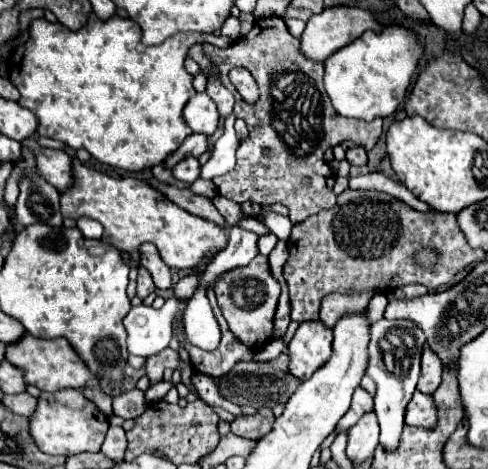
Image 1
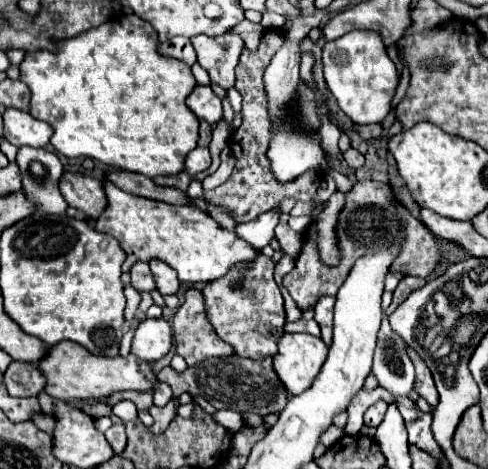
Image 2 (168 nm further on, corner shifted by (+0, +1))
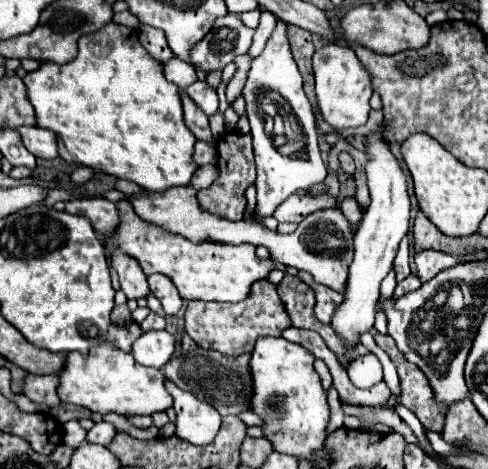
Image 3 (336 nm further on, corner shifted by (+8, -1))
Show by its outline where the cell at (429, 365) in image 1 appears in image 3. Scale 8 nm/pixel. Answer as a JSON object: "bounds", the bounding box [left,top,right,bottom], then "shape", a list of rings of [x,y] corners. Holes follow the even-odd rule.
{"bounds":[374,335,446,433],"shape":[[[374,335],[374,341],[392,359],[392,363],[398,369],[398,377],[400,377],[402,395],[398,399],[390,397],[388,399],[388,407],[394,409],[396,405],[404,405],[406,409],[410,409],[420,419],[424,429],[442,433],[446,407],[436,403],[434,391],[432,391],[426,375],[414,363],[404,359],[404,355],[400,353],[400,349],[396,347],[392,337]]]}

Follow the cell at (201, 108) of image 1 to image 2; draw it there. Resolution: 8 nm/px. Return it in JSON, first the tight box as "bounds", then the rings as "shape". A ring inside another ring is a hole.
{"bounds":[186,87,222,127],"shape":[[[194,87],[186,103],[198,119],[208,121],[212,127],[218,123],[218,119],[222,119],[222,101],[212,87]]]}

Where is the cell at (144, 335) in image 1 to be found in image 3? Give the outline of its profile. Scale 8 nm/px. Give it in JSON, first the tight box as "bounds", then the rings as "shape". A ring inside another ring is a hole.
{"bounds":[132,331,176,369],"shape":[[[146,331],[136,339],[132,355],[140,365],[162,369],[176,351],[176,339],[168,331]]]}

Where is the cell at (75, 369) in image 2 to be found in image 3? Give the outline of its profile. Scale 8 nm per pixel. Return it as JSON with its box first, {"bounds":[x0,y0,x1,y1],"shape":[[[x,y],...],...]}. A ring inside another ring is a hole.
{"bounds":[58,343,174,417],"shape":[[[98,343],[84,357],[80,351],[66,355],[66,367],[60,373],[58,397],[66,403],[86,407],[94,413],[118,413],[122,417],[154,415],[172,407],[174,397],[164,387],[164,371],[144,367],[134,361],[132,353],[124,353],[110,343]]]}

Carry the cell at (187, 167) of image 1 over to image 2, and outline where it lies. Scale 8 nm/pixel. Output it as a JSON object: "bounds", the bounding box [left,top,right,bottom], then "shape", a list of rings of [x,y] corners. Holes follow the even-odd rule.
{"bounds":[184,147,210,177],"shape":[[[196,147],[192,149],[192,153],[188,153],[186,161],[184,161],[184,173],[188,173],[190,177],[206,171],[210,167],[210,151]]]}

